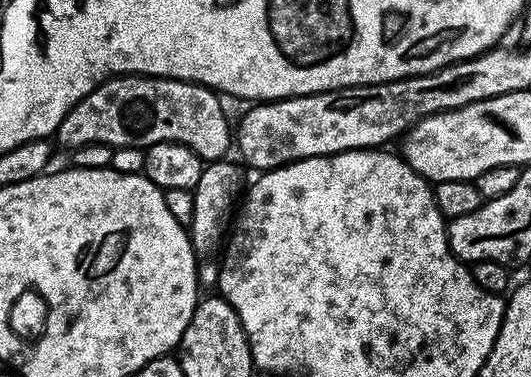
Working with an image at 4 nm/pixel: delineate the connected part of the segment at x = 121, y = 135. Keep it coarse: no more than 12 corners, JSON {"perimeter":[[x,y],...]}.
{"perimeter":[[110,77],[54,141],[145,150],[177,141],[201,161],[234,145],[195,81]]}

